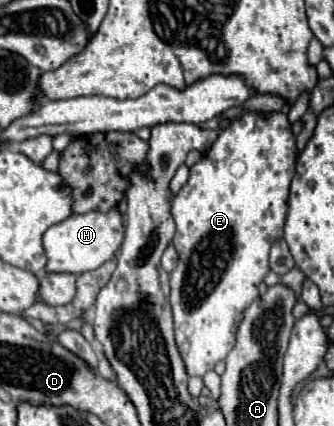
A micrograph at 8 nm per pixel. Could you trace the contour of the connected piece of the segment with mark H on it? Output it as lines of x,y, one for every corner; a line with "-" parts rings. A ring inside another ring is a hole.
118,207
110,211
90,211
84,215
72,215
62,223
52,225
44,233
44,249
46,249
46,271
50,273
86,273
98,269
102,263
110,261
124,239
124,217

